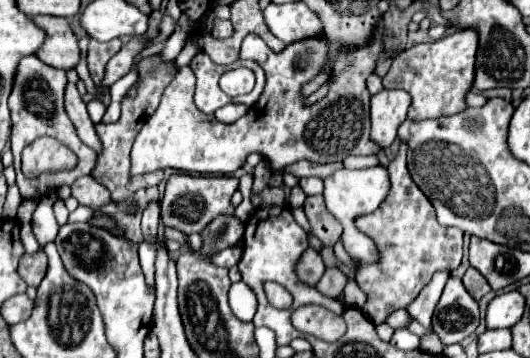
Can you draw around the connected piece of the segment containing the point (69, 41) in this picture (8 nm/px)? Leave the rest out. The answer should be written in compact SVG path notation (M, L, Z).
M35 16L33 20L47 32L45 46L41 46L41 52L37 52L37 56L53 68L75 68L81 60L81 50L69 20L59 16Z

